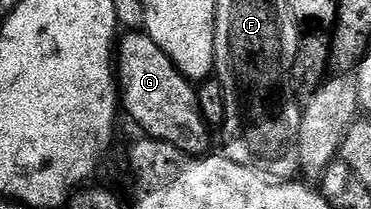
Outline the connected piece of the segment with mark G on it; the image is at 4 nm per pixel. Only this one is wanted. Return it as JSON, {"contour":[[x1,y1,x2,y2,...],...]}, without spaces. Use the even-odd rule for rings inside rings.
{"contour":[[128,32,124,35,119,39,118,53,114,58,114,65,118,71,118,89,122,95,123,113,129,114,148,133,145,135,151,141,165,142,178,148,183,154,189,154,195,158,207,155,213,149,213,131,203,118,197,87,170,60,170,56,166,56,166,52,162,52,162,48,154,44,154,40,147,32]]}

